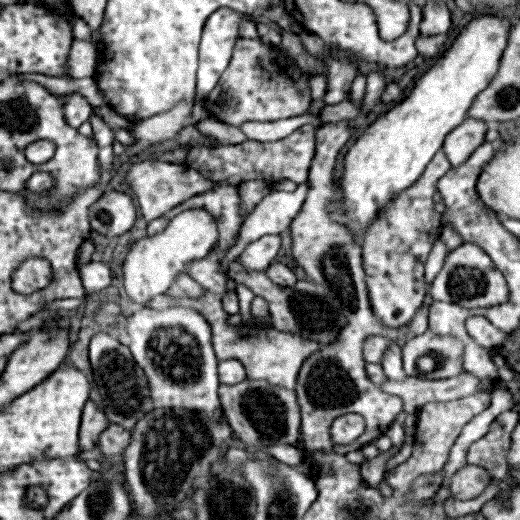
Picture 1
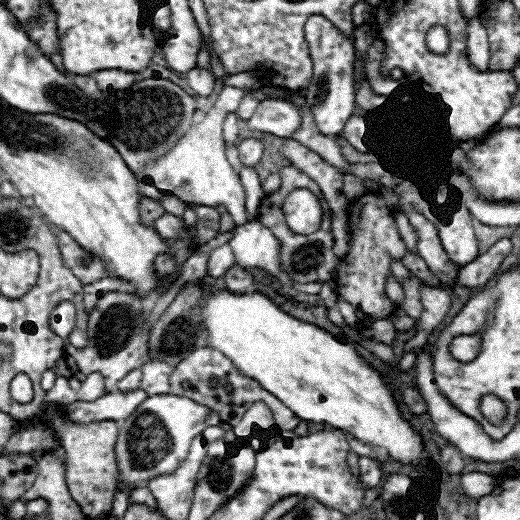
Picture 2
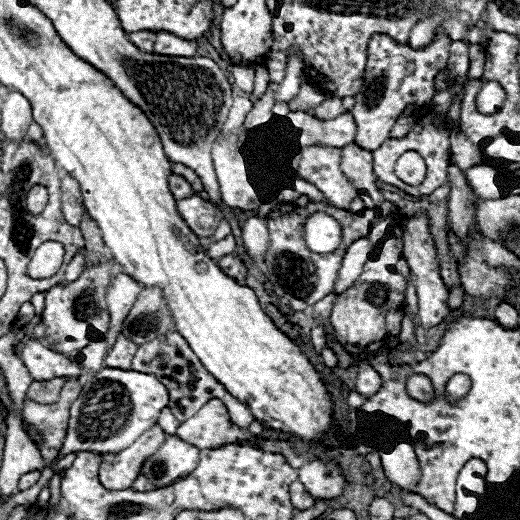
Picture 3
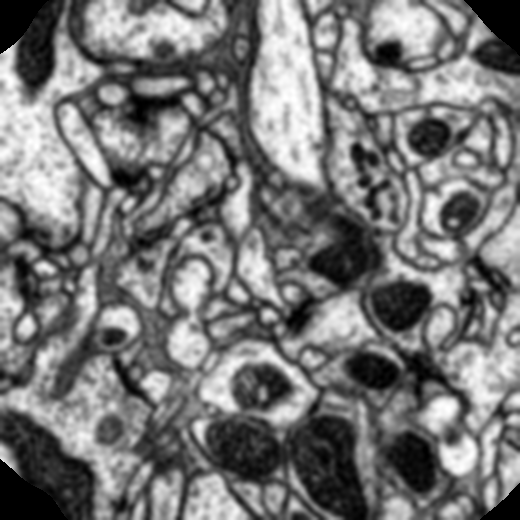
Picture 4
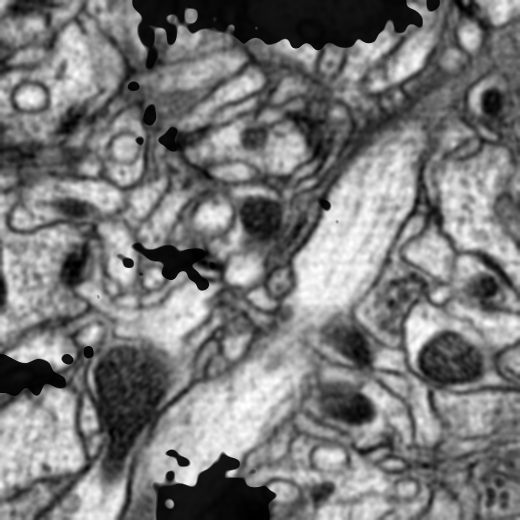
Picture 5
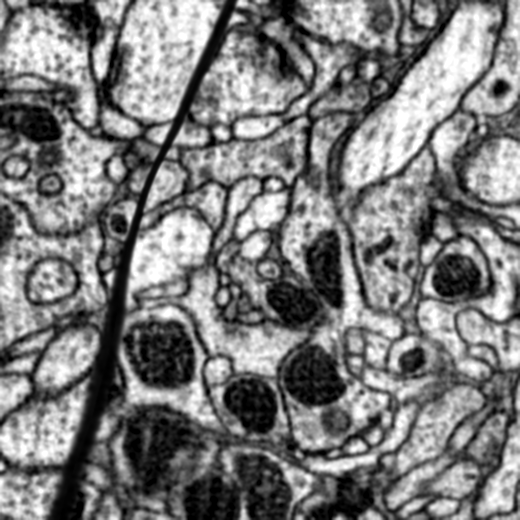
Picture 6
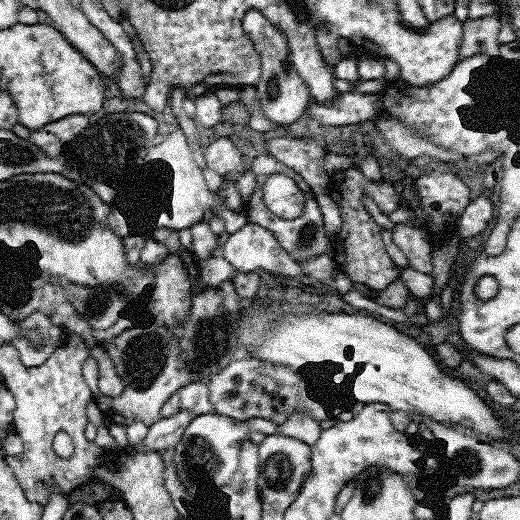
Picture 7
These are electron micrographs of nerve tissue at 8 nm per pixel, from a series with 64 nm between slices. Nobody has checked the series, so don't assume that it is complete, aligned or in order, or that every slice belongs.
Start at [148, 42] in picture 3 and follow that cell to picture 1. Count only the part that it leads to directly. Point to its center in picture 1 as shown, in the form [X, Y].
[114, 441]

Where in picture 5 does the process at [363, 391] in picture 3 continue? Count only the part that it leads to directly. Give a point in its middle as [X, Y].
[338, 113]

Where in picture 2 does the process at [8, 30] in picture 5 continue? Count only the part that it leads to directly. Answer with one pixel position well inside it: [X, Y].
[505, 33]

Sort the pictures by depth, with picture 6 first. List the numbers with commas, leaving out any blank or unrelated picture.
6, 1, 4, 7, 2, 5, 3

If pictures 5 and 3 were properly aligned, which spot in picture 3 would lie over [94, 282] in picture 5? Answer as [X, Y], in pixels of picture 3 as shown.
[294, 96]

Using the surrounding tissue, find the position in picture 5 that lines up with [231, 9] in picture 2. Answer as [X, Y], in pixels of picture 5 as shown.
[12, 306]

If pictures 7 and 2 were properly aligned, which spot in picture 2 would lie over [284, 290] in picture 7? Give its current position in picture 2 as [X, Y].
[276, 295]

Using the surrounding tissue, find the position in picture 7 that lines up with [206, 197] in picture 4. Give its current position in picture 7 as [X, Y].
[342, 247]

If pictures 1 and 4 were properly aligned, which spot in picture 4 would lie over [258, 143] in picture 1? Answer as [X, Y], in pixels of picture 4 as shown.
[178, 176]

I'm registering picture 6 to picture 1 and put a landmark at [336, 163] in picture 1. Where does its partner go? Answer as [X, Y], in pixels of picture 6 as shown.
[324, 158]

